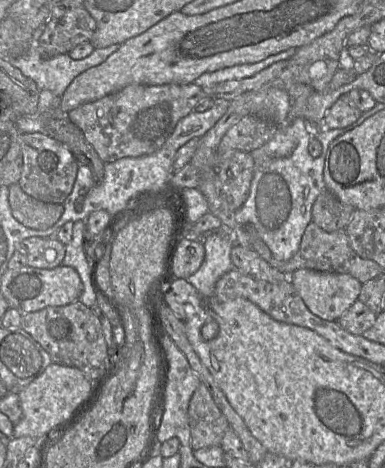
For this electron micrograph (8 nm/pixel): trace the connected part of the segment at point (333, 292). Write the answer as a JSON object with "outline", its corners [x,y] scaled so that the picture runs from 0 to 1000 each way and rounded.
{"outline":[[[774,575],[748,594],[800,660],[849,686],[875,686],[935,628],[940,605],[906,585]]]}

